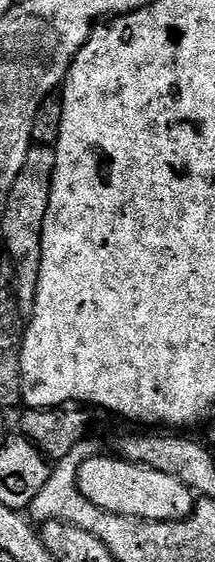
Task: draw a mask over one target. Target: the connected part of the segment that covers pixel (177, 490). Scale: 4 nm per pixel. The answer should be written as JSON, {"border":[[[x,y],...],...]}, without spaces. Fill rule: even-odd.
{"border":[[[102,455],[84,461],[77,472],[77,482],[79,491],[83,491],[85,498],[95,503],[95,507],[120,517],[144,521],[181,521],[195,508],[195,494],[179,483],[179,479],[163,475],[163,471],[122,461],[117,455]]]}

